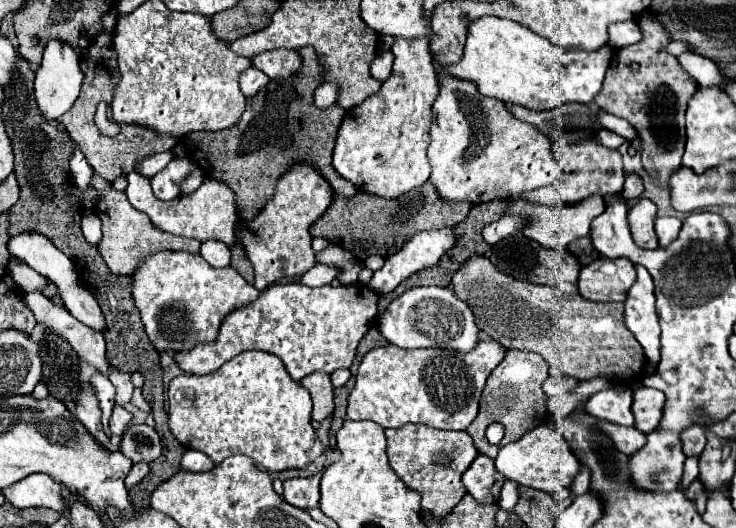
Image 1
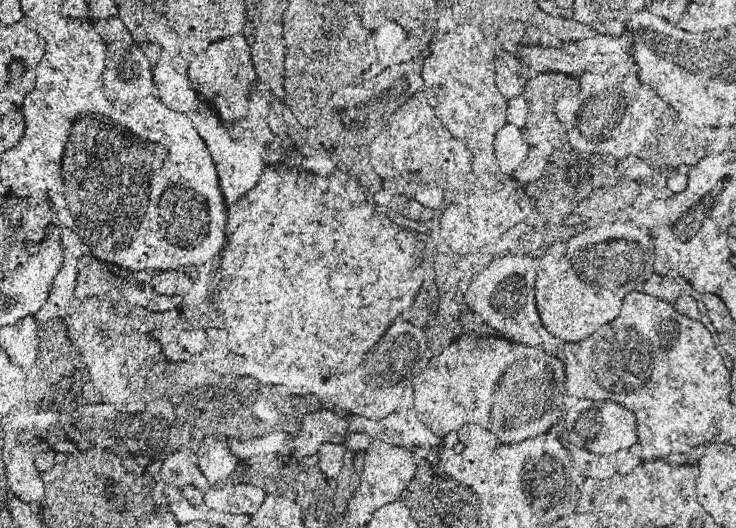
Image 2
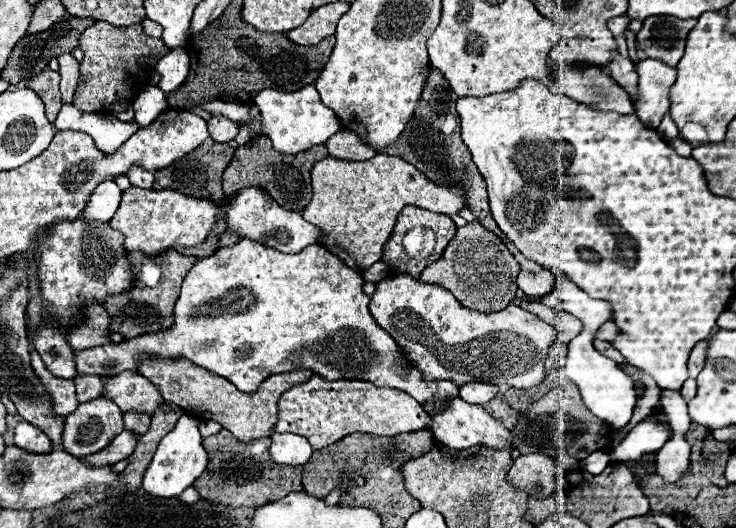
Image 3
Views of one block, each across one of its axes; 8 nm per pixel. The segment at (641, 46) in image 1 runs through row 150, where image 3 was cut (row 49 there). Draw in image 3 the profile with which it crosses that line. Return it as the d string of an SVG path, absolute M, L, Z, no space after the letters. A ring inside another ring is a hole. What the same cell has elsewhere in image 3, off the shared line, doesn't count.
M646 18L636 38L648 58L658 58L672 66L680 60L686 36L694 26L696 20L684 22L680 18Z

